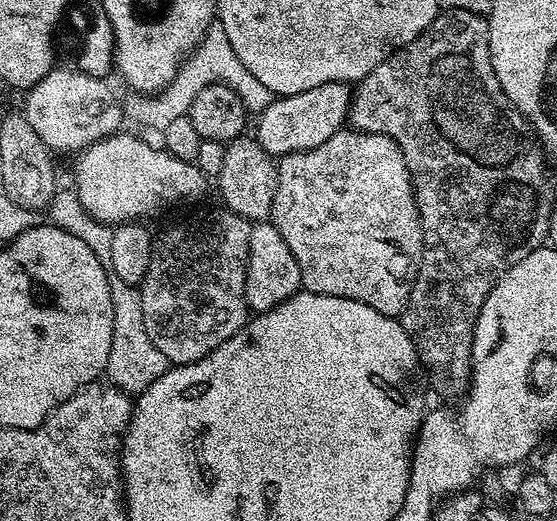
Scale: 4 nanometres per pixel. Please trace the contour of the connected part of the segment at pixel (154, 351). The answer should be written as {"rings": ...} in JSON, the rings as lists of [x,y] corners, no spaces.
{"rings":[[[114,280],[111,286],[113,297],[113,343],[110,345],[109,361],[106,363],[106,380],[123,392],[138,395],[157,378],[166,373],[171,364],[168,358],[153,341],[145,330],[144,314],[141,308],[141,297],[136,286]]]}

